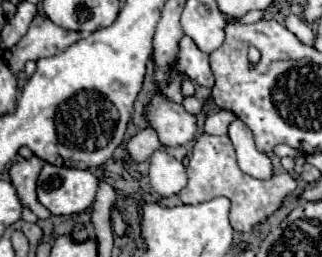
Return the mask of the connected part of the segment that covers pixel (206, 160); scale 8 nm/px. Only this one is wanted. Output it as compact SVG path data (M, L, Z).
M206 133L200 135L196 139L192 155L188 157L186 169L188 169L188 185L178 193L180 201L186 205L196 205L196 203L200 203L202 197L216 197L216 195L228 197L232 201L230 223L232 223L234 231L238 231L238 233L258 231L260 225L270 215L274 215L274 211L278 211L282 207L284 199L288 195L292 195L298 187L296 181L288 173L276 173L264 181L242 173L236 165L234 147L226 135L224 137L212 137Z

